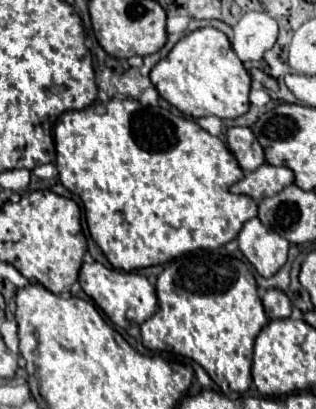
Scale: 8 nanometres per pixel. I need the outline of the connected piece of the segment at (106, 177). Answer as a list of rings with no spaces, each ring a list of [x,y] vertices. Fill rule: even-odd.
[[[112,98],[104,104],[104,114],[98,114],[96,108],[84,108],[84,110],[74,110],[74,112],[64,112],[58,118],[58,124],[54,128],[54,138],[56,138],[56,168],[58,168],[58,178],[62,182],[62,186],[66,190],[70,190],[72,194],[78,194],[84,202],[84,214],[86,214],[86,222],[88,222],[88,230],[92,240],[102,248],[104,256],[108,258],[108,262],[116,268],[116,270],[124,270],[124,272],[132,272],[132,270],[140,270],[146,266],[154,266],[154,264],[164,264],[176,256],[182,256],[186,252],[194,252],[200,248],[220,248],[224,244],[228,244],[230,240],[236,238],[236,234],[240,232],[242,224],[250,218],[254,218],[258,214],[256,202],[250,196],[238,196],[238,194],[230,194],[228,188],[232,184],[236,184],[244,172],[240,170],[236,158],[230,154],[230,150],[226,148],[226,142],[208,134],[206,130],[202,130],[194,120],[182,118],[182,116],[174,116],[168,110],[156,106],[156,108],[144,108],[140,106],[136,100],[132,98]]]

